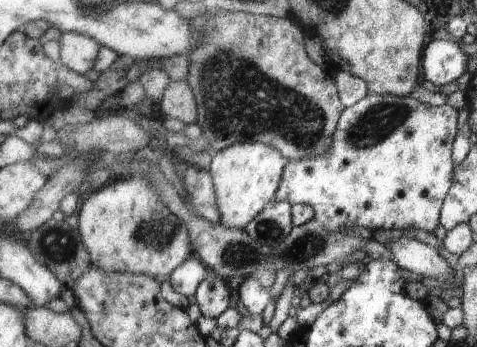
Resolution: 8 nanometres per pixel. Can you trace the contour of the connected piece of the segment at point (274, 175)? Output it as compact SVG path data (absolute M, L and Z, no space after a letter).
M237 143L212 156L210 171L214 178L221 224L228 229L243 229L275 201L283 171L290 161L279 149L261 143Z

